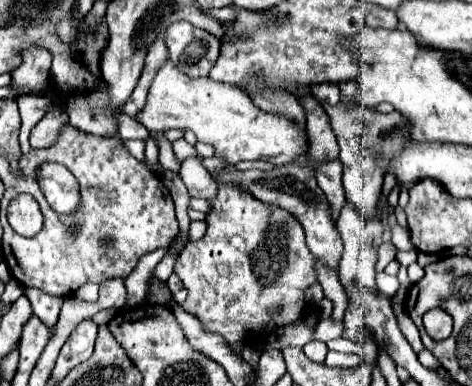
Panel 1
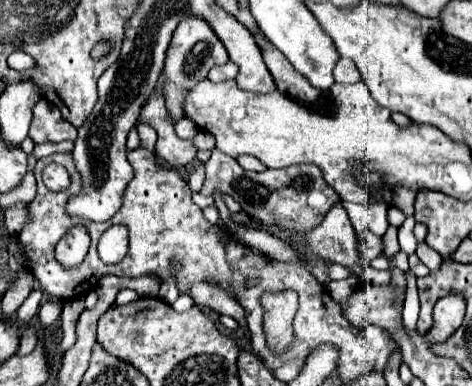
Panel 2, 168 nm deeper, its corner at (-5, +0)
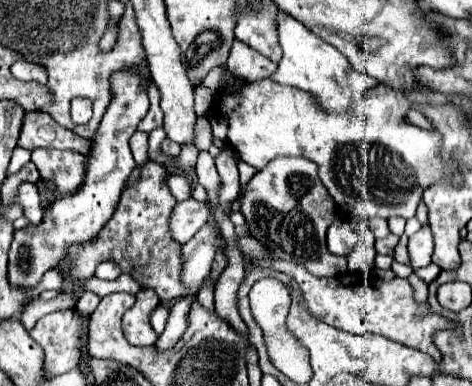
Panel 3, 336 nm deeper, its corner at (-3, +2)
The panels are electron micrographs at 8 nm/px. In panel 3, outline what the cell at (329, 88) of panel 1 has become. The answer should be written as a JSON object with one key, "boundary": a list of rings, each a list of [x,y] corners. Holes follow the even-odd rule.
{"boundary":[[[277,16],[279,18],[279,42],[283,48],[283,58],[279,62],[279,68],[273,72],[271,80],[283,86],[293,86],[299,90],[309,92],[319,108],[327,112],[349,112],[353,98],[347,84],[349,74],[349,60],[329,42],[325,42],[321,36],[313,34],[307,26],[297,22],[293,16]]]}

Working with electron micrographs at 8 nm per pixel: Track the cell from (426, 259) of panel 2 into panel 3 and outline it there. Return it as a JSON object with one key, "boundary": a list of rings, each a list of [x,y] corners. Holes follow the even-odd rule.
{"boundary":[[[429,264],[429,266],[425,266],[425,268],[417,268],[415,270],[415,274],[423,280],[423,282],[433,282],[437,276],[439,276],[439,272],[441,272],[441,268],[437,268],[435,264]]]}

